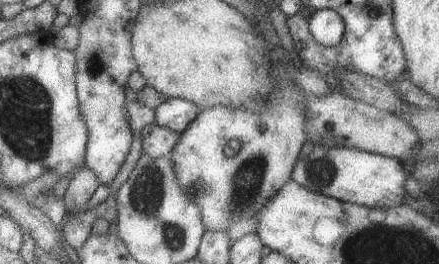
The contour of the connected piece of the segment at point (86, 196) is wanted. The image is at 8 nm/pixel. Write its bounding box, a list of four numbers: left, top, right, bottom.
[62,165,100,226]

